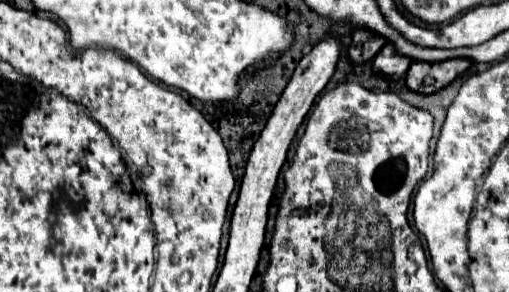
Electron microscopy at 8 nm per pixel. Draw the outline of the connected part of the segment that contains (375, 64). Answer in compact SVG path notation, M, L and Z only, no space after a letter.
M386 43L372 61L372 71L376 73L382 71L386 77L394 81L398 81L408 71L408 67L410 67L410 59L398 55L390 43Z

